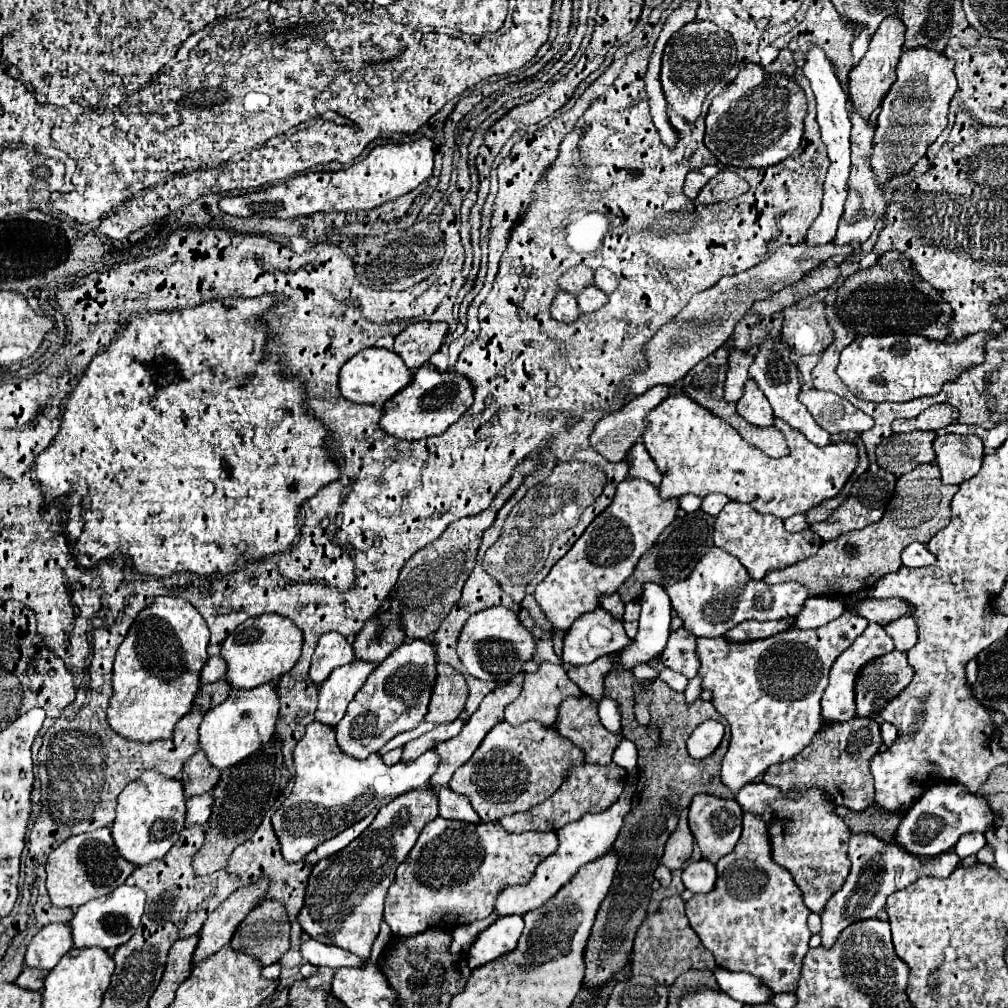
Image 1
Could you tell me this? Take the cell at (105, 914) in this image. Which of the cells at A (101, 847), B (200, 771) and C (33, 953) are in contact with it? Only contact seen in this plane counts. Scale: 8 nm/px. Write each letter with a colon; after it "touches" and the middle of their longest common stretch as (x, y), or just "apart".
A: touches (100, 896)
B: apart
C: touches (70, 934)

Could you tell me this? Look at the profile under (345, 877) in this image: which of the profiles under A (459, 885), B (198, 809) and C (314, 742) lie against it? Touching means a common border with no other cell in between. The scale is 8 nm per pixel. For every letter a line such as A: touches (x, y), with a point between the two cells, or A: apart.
A: touches (401, 863)
B: apart
C: touches (407, 791)

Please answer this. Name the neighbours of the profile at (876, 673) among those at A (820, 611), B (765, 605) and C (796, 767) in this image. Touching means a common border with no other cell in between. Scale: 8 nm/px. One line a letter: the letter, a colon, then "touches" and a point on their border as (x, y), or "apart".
A: apart
B: apart
C: touches (863, 716)

